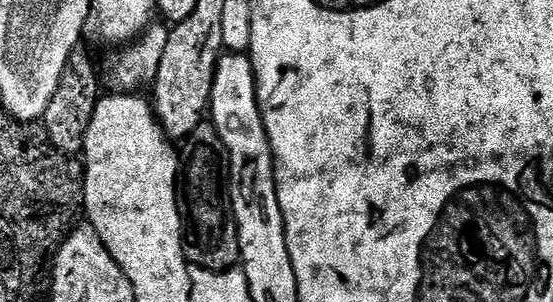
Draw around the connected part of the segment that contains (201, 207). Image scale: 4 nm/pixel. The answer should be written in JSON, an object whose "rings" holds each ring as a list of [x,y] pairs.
{"rings":[[[202,123],[189,137],[183,138],[178,156],[180,176],[176,179],[176,198],[178,215],[184,228],[184,258],[188,260],[189,266],[209,269],[215,273],[225,273],[228,269],[237,268],[240,260],[240,240],[232,210],[232,187],[228,183],[228,152],[216,128],[211,123]]]}

